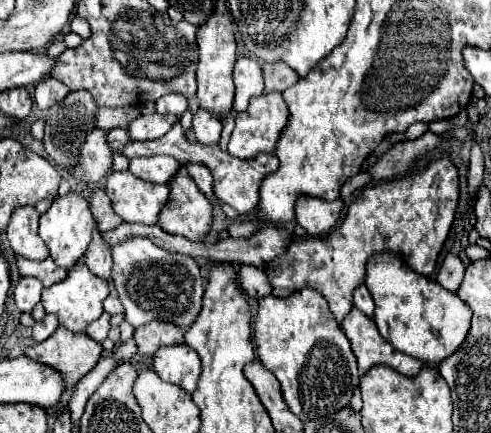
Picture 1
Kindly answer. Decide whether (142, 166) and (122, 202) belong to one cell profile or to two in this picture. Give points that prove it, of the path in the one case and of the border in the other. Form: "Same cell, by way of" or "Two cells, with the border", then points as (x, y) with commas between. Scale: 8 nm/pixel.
Two cells, with the border (128, 170), (145, 181), (161, 185), (169, 184)

